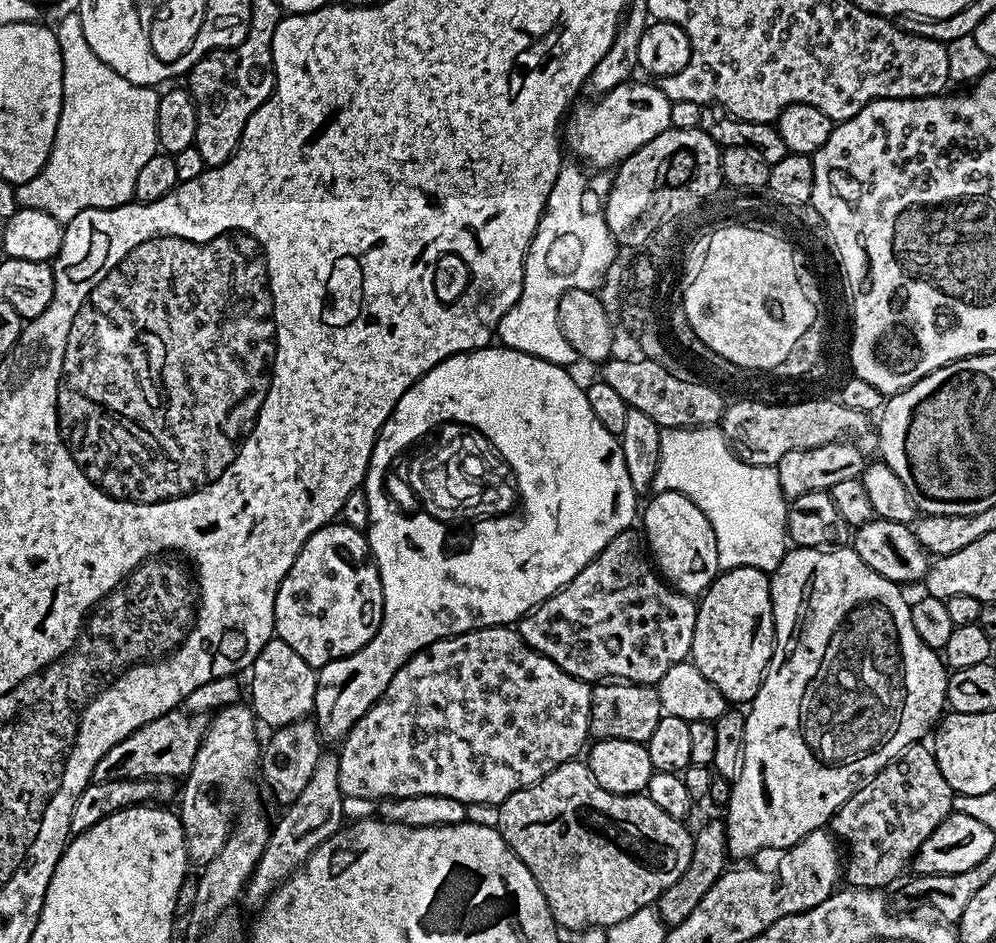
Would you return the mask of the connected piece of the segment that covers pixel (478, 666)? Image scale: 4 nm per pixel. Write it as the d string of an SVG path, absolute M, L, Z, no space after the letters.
M495 624L492 628L471 628L468 632L457 636L447 636L426 646L420 652L415 652L396 671L394 678L380 695L380 701L348 731L338 748L340 788L349 801L373 800L373 802L379 802L421 796L422 794L438 794L446 798L458 798L458 802L462 802L465 806L470 804L499 806L504 803L506 798L510 798L510 794L538 782L546 774L550 774L550 770L562 766L567 760L577 759L585 751L590 740L588 727L590 726L590 710L592 709L592 690L593 685L589 681L574 678L566 670L558 667L553 660L530 647L521 638L515 627Z

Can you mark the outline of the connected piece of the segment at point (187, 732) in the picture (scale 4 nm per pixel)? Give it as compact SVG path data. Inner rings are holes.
M187 710L164 712L158 718L146 722L138 730L131 732L122 742L118 742L106 754L98 766L94 766L93 780L147 780L149 778L183 778L194 766L201 742L204 741L206 720L203 715Z

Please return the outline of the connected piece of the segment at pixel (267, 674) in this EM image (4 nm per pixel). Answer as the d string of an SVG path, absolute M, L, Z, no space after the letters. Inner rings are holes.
M278 638L270 639L253 662L252 700L250 707L256 713L256 719L261 725L269 724L269 729L275 730L305 719L316 706L317 673L303 660L286 642Z

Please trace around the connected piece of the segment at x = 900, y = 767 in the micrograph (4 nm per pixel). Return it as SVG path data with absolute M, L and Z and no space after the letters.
M927 743L911 744L906 750L902 750L902 754L898 754L895 760L891 760L882 771L876 772L873 776L869 776L853 794L847 802L844 803L835 816L830 821L830 828L833 833L846 845L846 880L853 888L875 888L877 890L887 889L887 884L892 884L904 872L904 867L909 867L910 862L915 861L916 851L922 846L922 842L926 842L926 838L930 838L930 834L934 834L934 830L946 817L953 815L954 812L954 793L952 787L946 782L946 778L942 778L942 770L938 770L938 762L936 761L936 753L931 747L927 748Z

